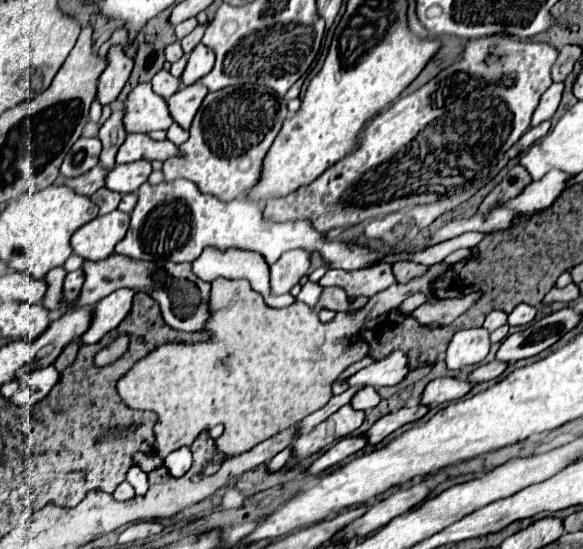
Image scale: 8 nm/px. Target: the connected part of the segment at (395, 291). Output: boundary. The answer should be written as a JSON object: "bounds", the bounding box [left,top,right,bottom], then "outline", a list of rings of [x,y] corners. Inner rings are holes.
{"bounds":[117,261,451,459],"outline":[[[443,261],[435,263],[427,269],[427,273],[403,285],[395,283],[391,285],[391,289],[379,291],[367,301],[365,307],[337,313],[335,319],[331,319],[329,323],[319,321],[317,308],[309,309],[308,305],[297,301],[287,309],[273,309],[263,301],[261,293],[251,289],[249,281],[245,279],[231,281],[225,277],[217,277],[211,283],[211,297],[209,297],[211,319],[207,319],[207,325],[203,329],[209,333],[209,339],[199,343],[165,343],[155,347],[117,381],[119,397],[133,409],[149,409],[157,413],[159,419],[153,431],[155,431],[157,455],[161,459],[165,459],[173,449],[191,445],[203,429],[211,429],[217,423],[225,427],[223,435],[217,441],[219,453],[223,453],[225,457],[239,455],[243,451],[249,451],[257,443],[273,437],[275,433],[295,425],[297,421],[311,415],[313,411],[325,407],[327,401],[331,399],[331,383],[349,365],[369,355],[369,345],[363,341],[353,343],[351,341],[353,335],[357,335],[357,331],[369,319],[389,313],[389,309],[397,309],[409,295],[417,291],[433,293],[437,279],[445,275],[449,269],[451,269],[449,263]]]}

